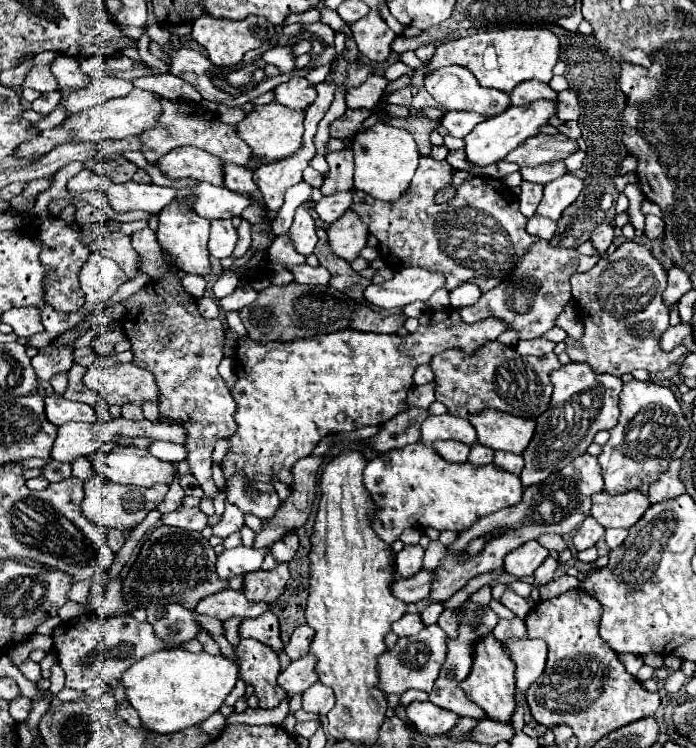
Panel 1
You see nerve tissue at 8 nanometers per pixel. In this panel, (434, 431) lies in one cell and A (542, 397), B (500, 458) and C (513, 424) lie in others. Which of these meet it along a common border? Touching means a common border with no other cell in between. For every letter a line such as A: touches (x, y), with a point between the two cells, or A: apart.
A: touches (457, 416)
B: apart
C: touches (473, 428)

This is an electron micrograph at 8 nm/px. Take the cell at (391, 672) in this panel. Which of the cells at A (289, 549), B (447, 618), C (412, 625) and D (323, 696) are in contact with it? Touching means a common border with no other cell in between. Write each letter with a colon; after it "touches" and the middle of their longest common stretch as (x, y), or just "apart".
A: apart
B: touches (442, 629)
C: touches (414, 634)
D: apart

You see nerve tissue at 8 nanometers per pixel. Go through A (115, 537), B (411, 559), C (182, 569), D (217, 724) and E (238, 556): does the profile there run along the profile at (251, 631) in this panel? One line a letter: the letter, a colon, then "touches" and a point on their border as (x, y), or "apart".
A: apart
B: apart
C: apart
D: apart
E: apart

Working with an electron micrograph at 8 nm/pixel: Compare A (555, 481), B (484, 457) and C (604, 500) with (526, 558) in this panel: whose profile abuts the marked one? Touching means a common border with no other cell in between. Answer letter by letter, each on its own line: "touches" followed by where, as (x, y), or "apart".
A: touches (516, 547)
B: apart
C: apart

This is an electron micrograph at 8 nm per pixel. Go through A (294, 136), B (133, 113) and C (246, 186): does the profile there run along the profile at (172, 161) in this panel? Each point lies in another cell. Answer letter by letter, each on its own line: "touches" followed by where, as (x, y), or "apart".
A: apart
B: apart
C: touches (223, 173)

